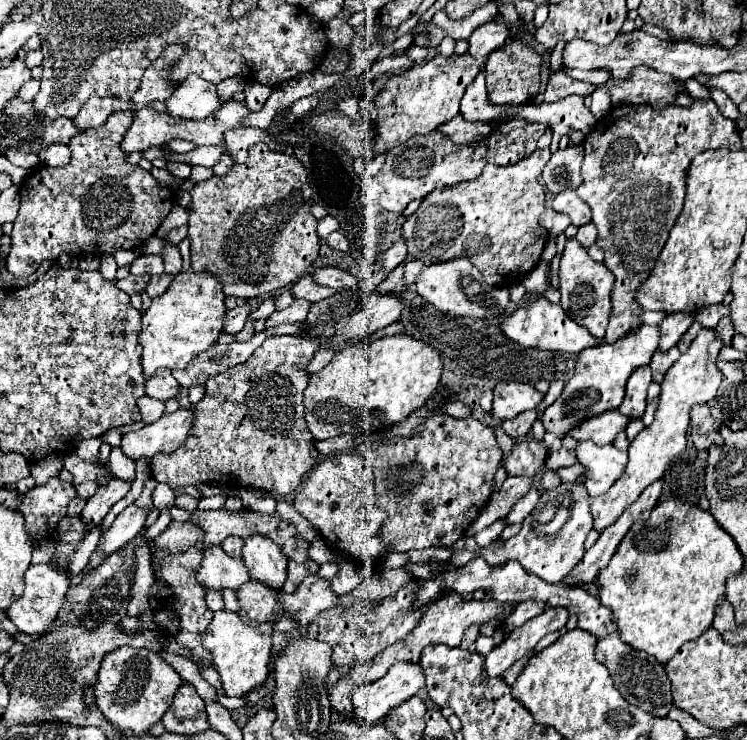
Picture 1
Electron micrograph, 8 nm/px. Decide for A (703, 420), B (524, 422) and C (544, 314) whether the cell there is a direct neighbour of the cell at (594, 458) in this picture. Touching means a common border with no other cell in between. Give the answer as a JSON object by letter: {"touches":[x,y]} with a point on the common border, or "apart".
{"A":"apart","B":"apart","C":"apart"}

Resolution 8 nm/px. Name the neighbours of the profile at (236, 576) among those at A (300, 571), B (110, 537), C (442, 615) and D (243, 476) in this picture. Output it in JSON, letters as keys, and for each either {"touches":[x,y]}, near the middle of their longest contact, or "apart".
{"A":"apart","B":"apart","C":"apart","D":"apart"}

